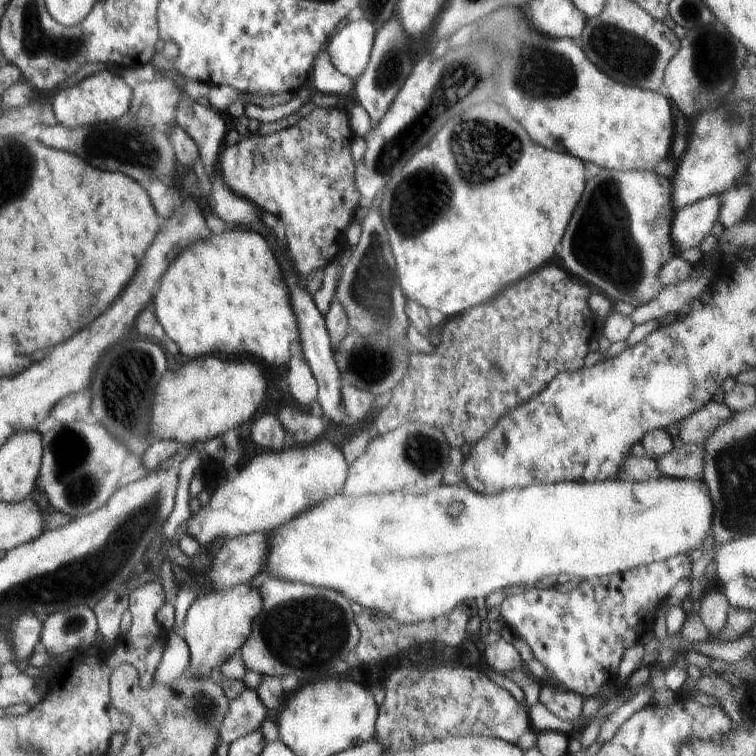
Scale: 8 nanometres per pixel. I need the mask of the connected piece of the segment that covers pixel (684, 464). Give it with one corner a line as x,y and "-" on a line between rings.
684,443
680,450
660,456
655,460
660,474
680,480
703,480
706,448
701,444

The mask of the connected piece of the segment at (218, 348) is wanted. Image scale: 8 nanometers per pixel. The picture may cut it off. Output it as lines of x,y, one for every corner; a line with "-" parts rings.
228,228
223,234
213,234
200,242
204,244
198,244
198,250
196,246
185,248
178,260
170,264
152,298
158,322
176,343
181,355
194,358
222,352
234,354
234,357
242,354
242,357
256,358
257,361
264,358
266,364
278,364
278,368
284,368
286,362
290,364
290,344
300,342
298,320
290,304
292,298
284,282
284,272
269,242
258,232
241,228

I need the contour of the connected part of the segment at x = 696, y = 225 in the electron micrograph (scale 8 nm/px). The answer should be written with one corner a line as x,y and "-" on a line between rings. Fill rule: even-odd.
720,195
708,196
676,211
672,221
672,245
676,253
700,246
720,218

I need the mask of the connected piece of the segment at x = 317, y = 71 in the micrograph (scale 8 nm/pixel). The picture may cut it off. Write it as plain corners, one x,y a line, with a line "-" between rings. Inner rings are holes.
327,50
320,51
311,70
311,82
309,88
313,88
322,94
347,98
351,95
355,80
349,76
340,74
334,65
330,63

